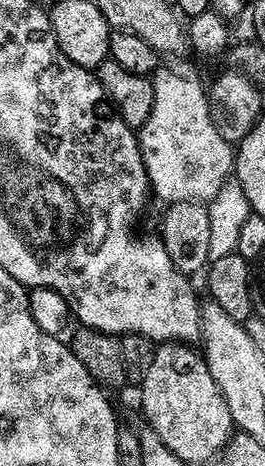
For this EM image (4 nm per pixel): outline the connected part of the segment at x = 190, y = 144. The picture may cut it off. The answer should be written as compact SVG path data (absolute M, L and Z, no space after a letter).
M158 69L152 75L153 111L151 120L139 131L141 155L145 161L145 171L149 174L149 185L154 195L165 201L165 204L176 202L193 202L208 204L217 199L225 183L235 174L235 150L230 142L222 136L215 120L211 116L209 95L206 87L176 74L173 70Z

